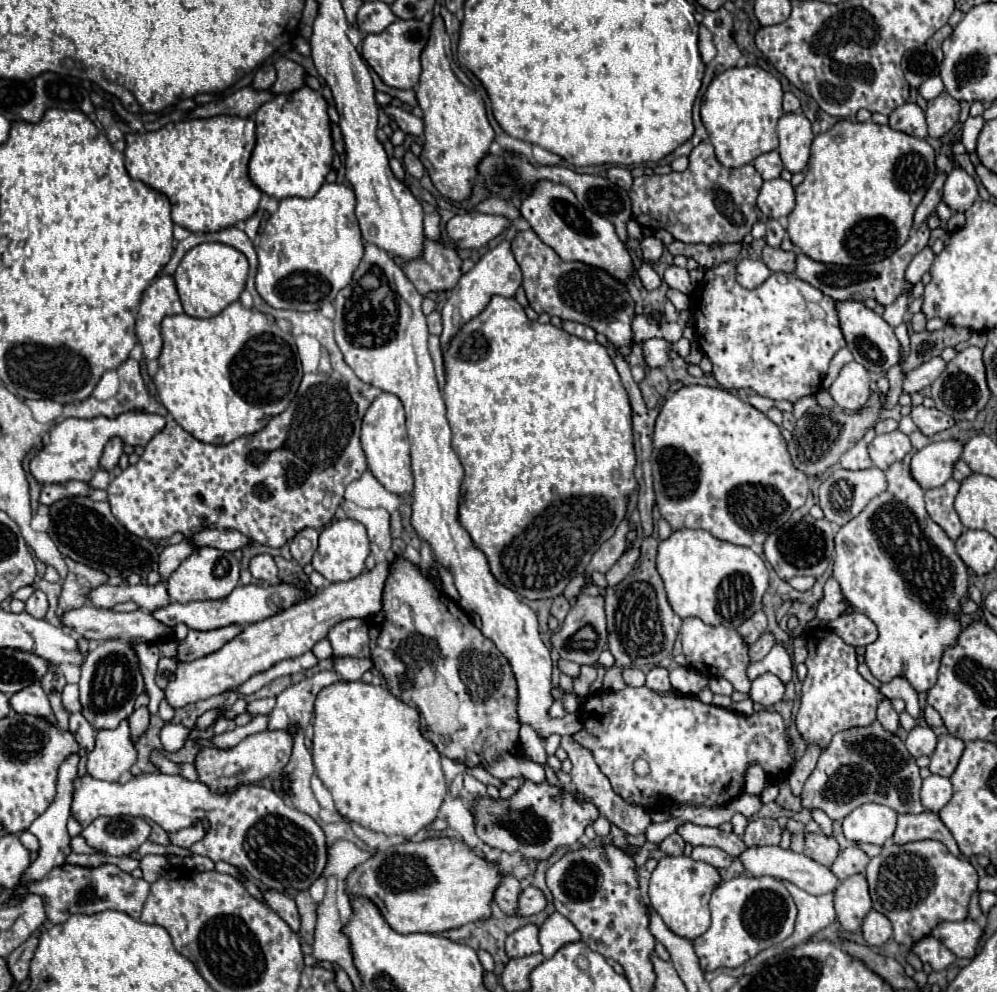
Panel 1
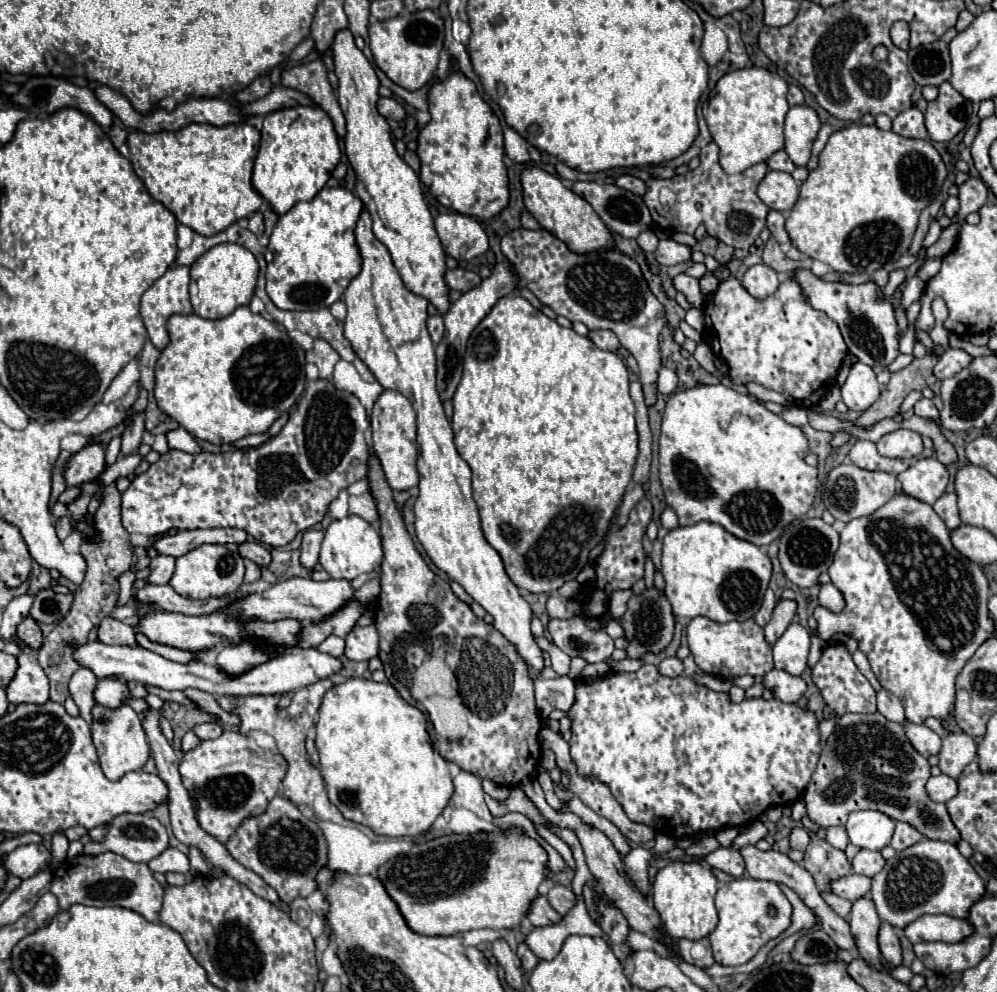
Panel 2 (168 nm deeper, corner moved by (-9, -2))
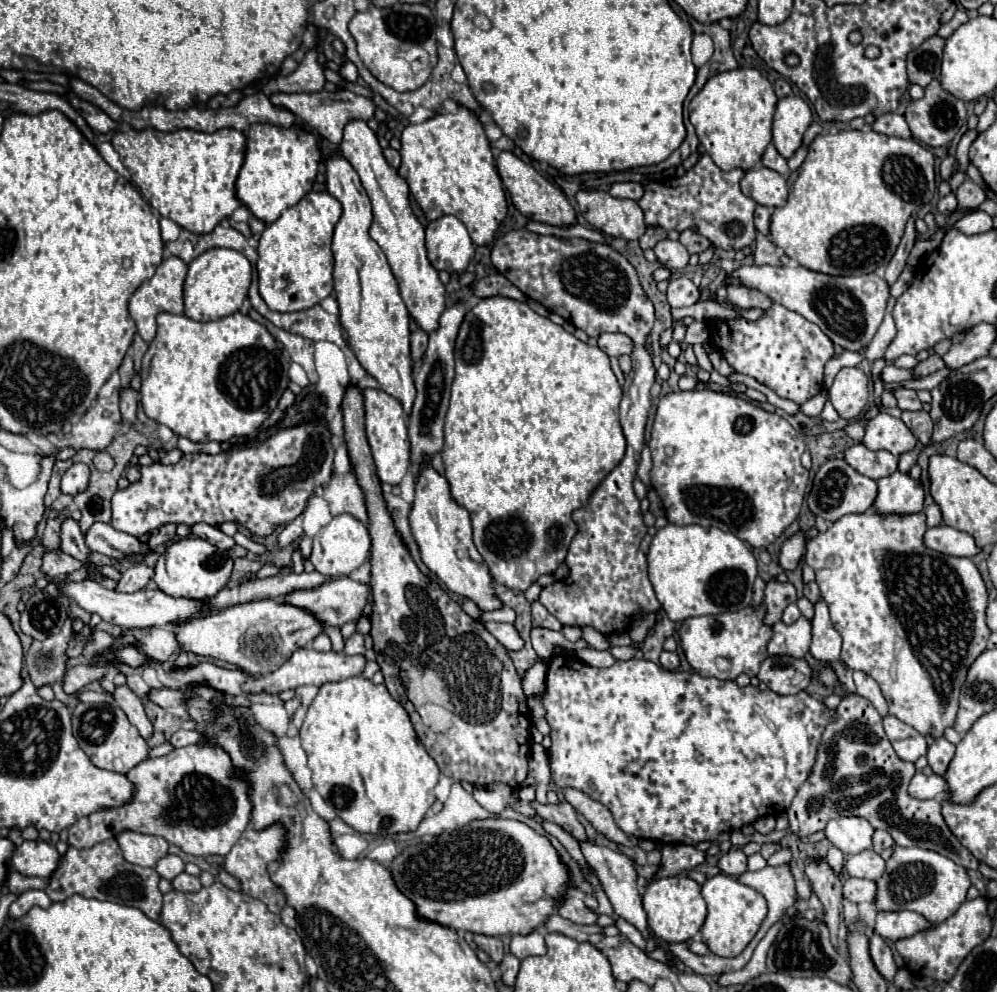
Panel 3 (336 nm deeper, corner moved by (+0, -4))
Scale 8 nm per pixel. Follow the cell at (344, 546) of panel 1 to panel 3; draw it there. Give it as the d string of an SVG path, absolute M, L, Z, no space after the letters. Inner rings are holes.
M342 513L316 533L310 561L316 567L316 571L320 571L322 575L340 577L340 575L350 575L354 569L358 569L366 561L368 553L370 553L370 535L366 525L362 525L356 517Z

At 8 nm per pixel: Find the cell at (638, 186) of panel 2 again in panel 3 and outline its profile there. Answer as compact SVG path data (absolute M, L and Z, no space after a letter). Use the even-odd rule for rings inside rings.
M614 183L610 189L610 195L638 201L644 195L644 187L640 183Z

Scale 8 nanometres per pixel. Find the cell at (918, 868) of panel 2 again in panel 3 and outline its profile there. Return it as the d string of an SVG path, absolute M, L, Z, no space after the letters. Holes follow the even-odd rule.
M894 847L892 859L886 861L886 873L876 881L878 897L876 909L880 911L902 911L910 909L926 917L930 923L942 923L958 911L966 901L966 891L970 889L970 879L966 869L950 861L948 857L920 849L920 847Z

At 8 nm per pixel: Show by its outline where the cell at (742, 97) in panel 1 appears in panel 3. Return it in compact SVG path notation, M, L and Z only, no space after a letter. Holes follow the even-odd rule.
M734 69L726 73L718 73L706 81L702 91L690 101L690 123L696 127L696 135L704 151L712 157L712 161L722 169L754 169L760 163L760 157L766 145L772 141L772 115L776 109L776 93L770 81L756 69Z

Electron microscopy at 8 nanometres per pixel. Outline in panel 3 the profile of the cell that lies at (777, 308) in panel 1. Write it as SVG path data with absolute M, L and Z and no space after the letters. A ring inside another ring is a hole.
M778 303L766 309L764 317L752 323L746 319L716 323L714 341L716 349L726 357L734 371L754 377L756 381L768 385L776 395L798 405L822 391L824 363L834 355L832 341L822 333L818 325L806 321L802 315Z

